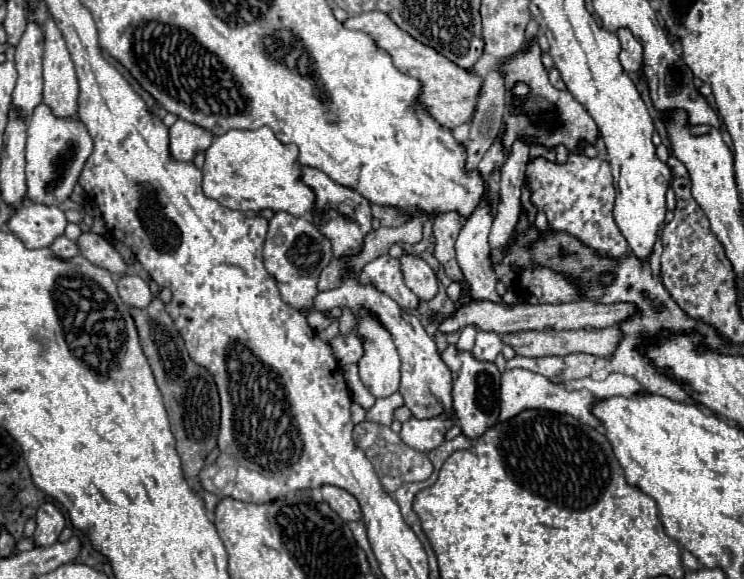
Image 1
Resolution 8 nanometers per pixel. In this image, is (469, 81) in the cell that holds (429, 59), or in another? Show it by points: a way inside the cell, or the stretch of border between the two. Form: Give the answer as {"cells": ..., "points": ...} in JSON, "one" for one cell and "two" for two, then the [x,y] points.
{"cells":"one","points":[[447,70]]}

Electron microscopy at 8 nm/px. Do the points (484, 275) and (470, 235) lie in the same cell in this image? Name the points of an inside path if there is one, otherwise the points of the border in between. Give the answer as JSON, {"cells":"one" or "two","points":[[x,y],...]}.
{"cells":"one","points":[[471,261]]}

